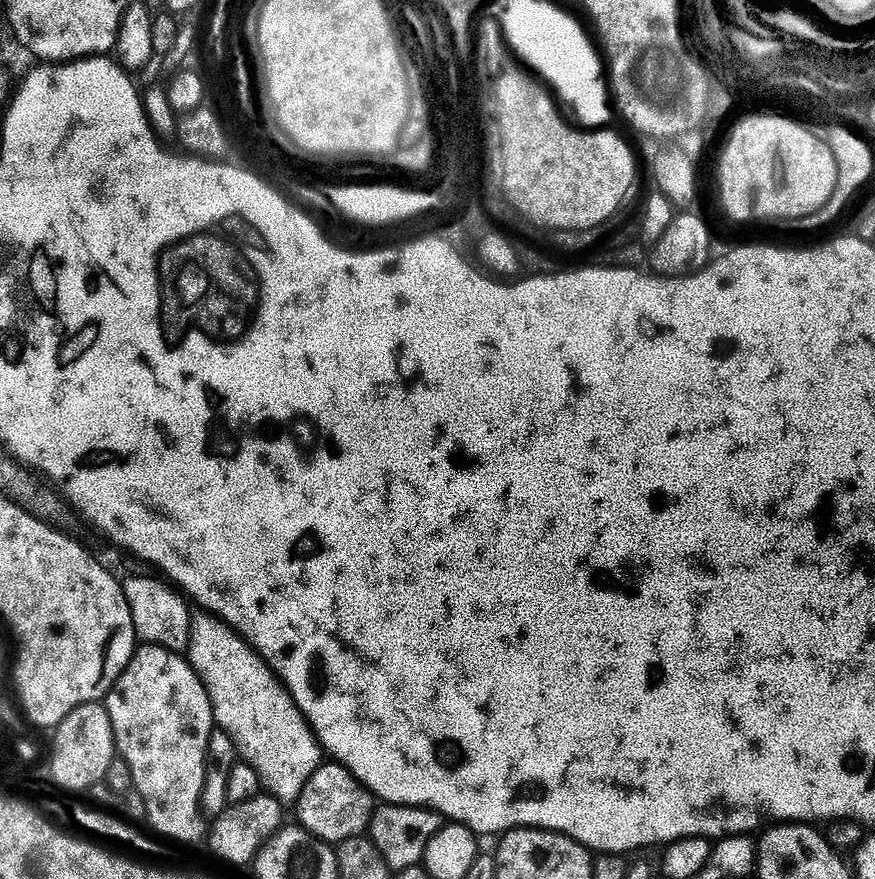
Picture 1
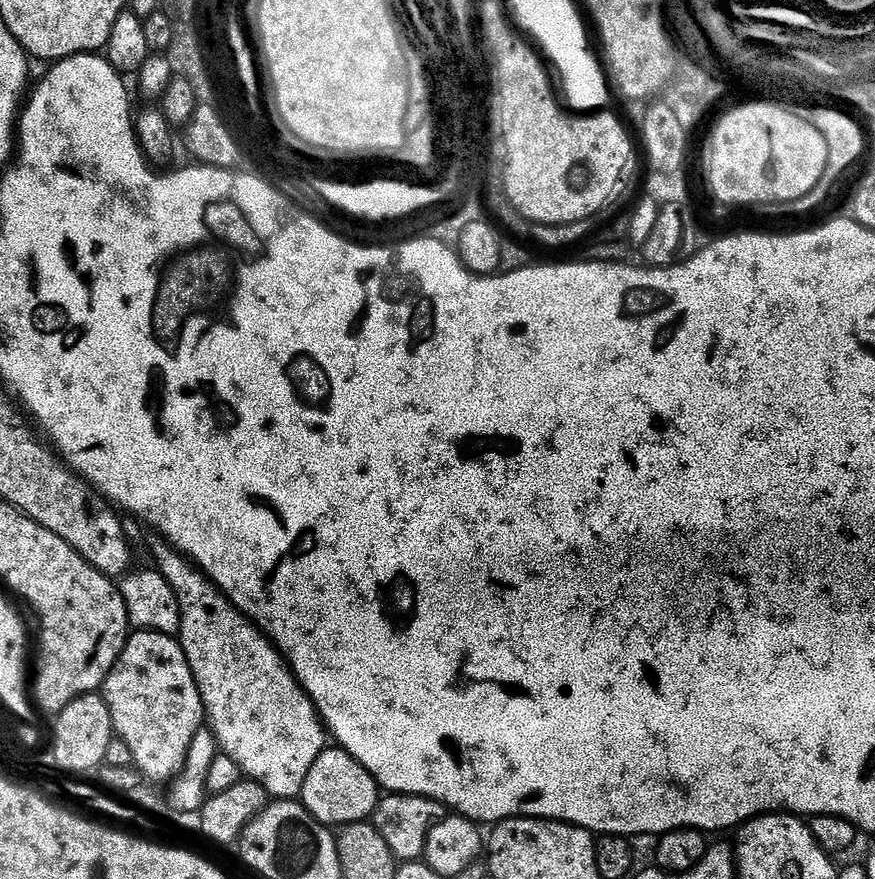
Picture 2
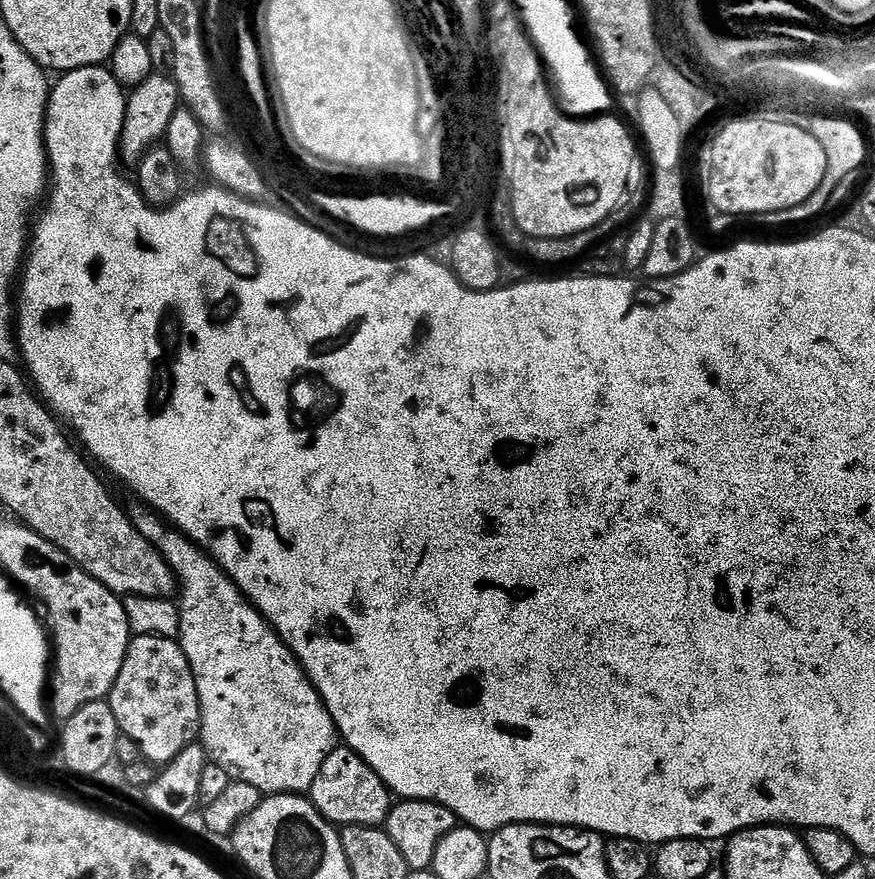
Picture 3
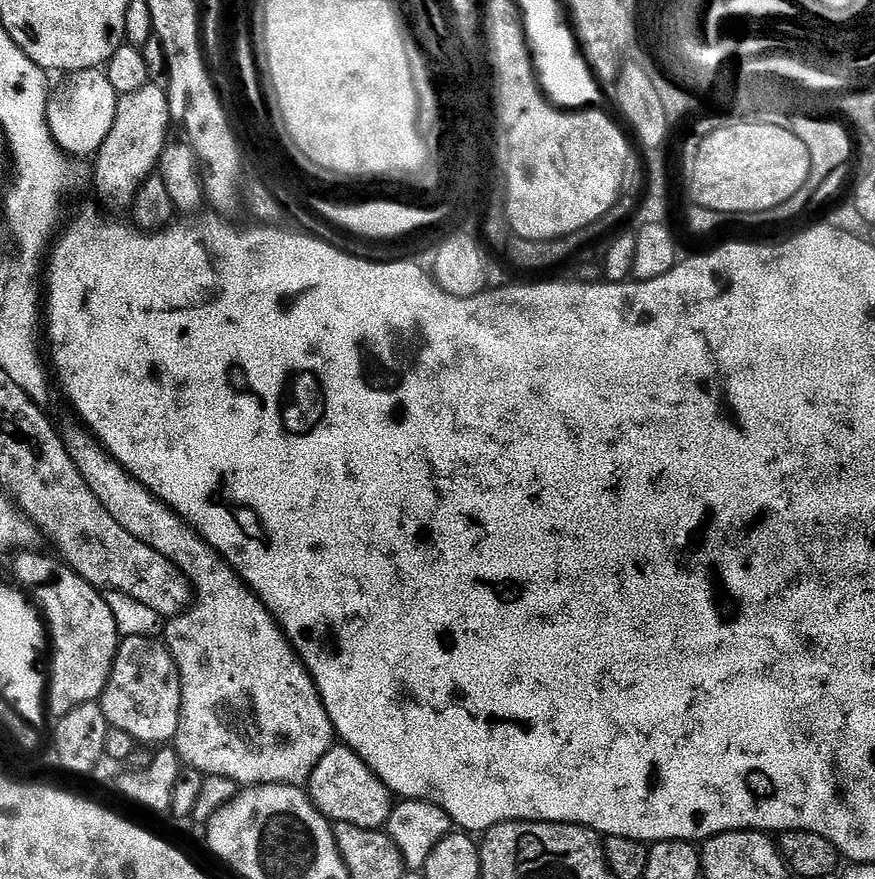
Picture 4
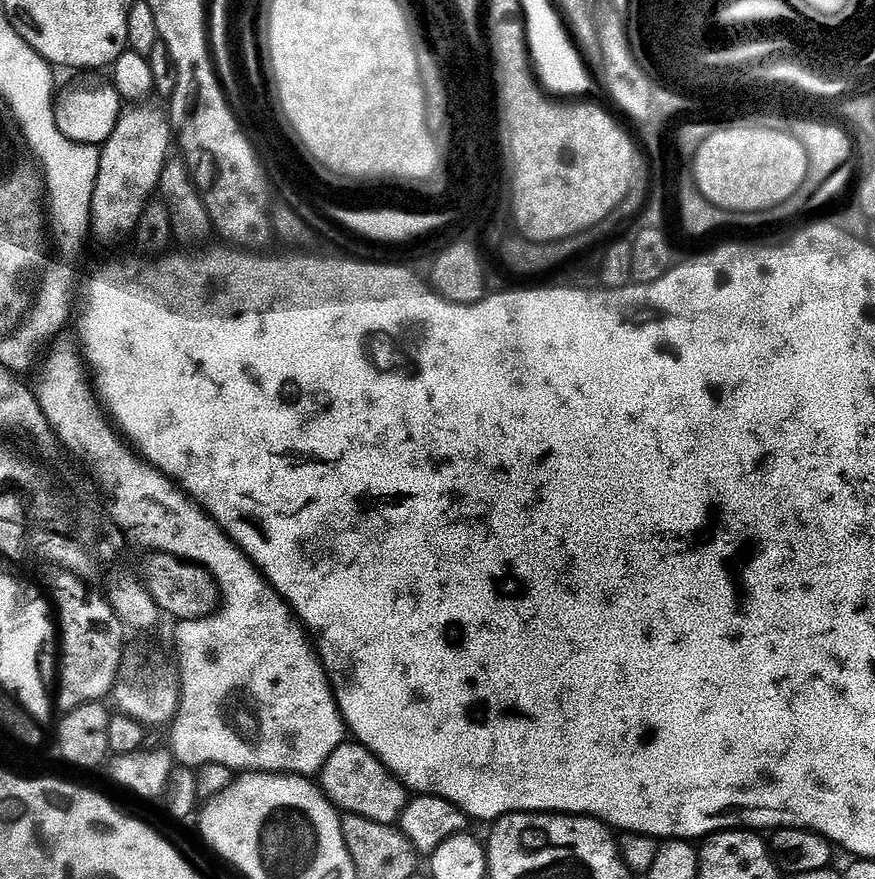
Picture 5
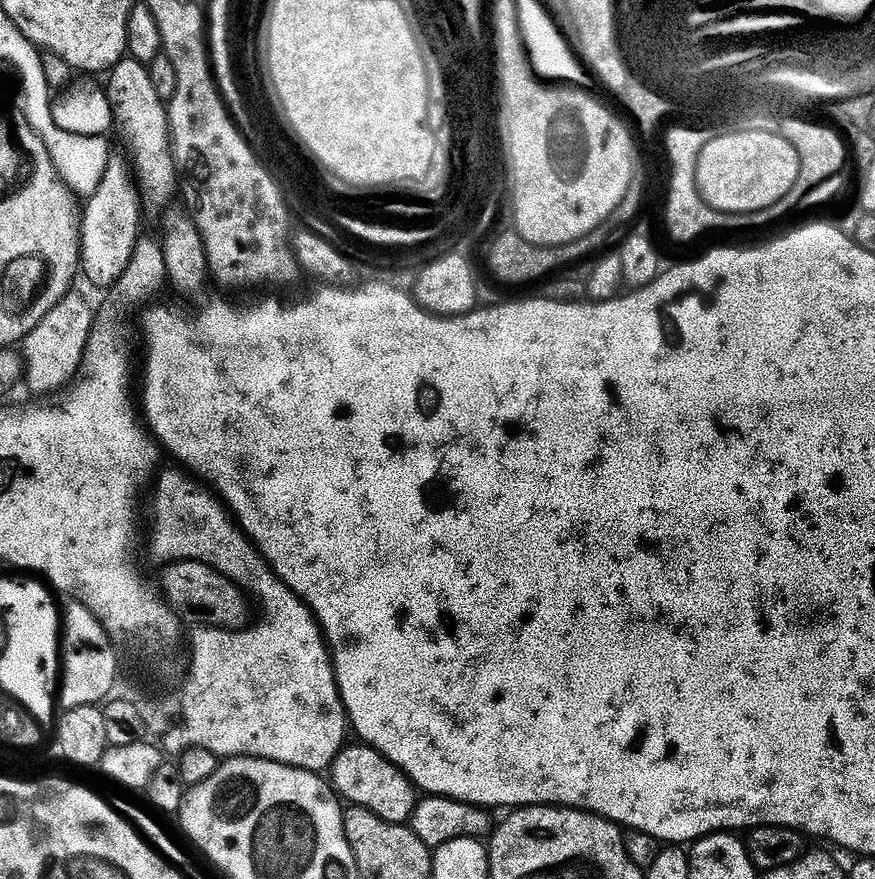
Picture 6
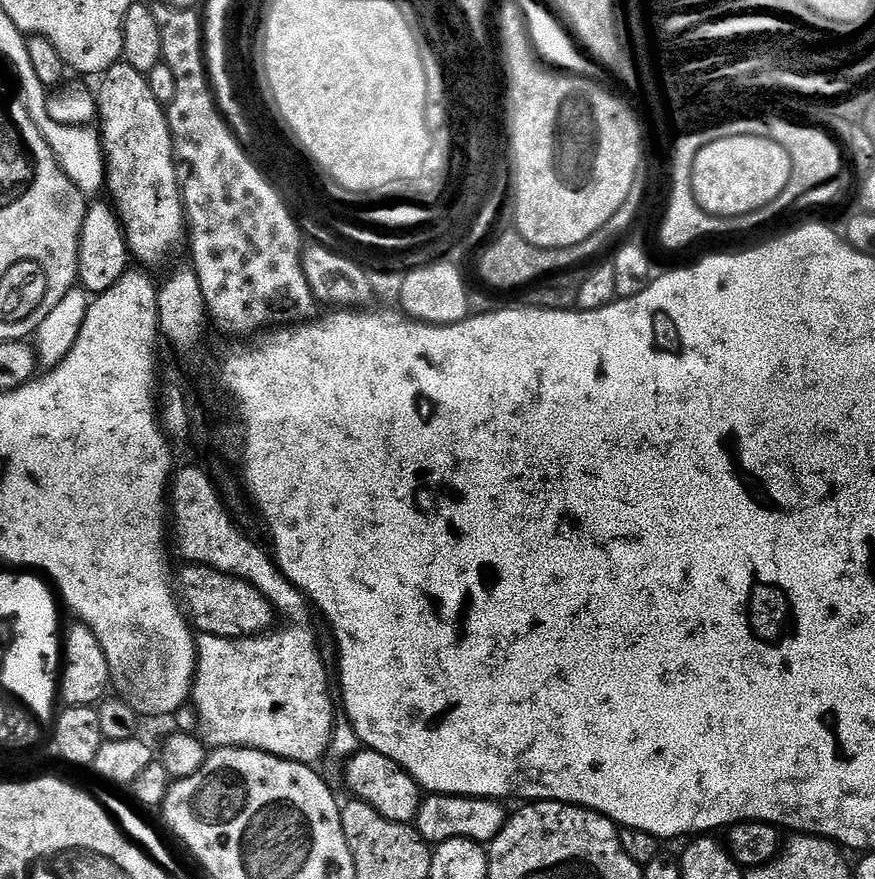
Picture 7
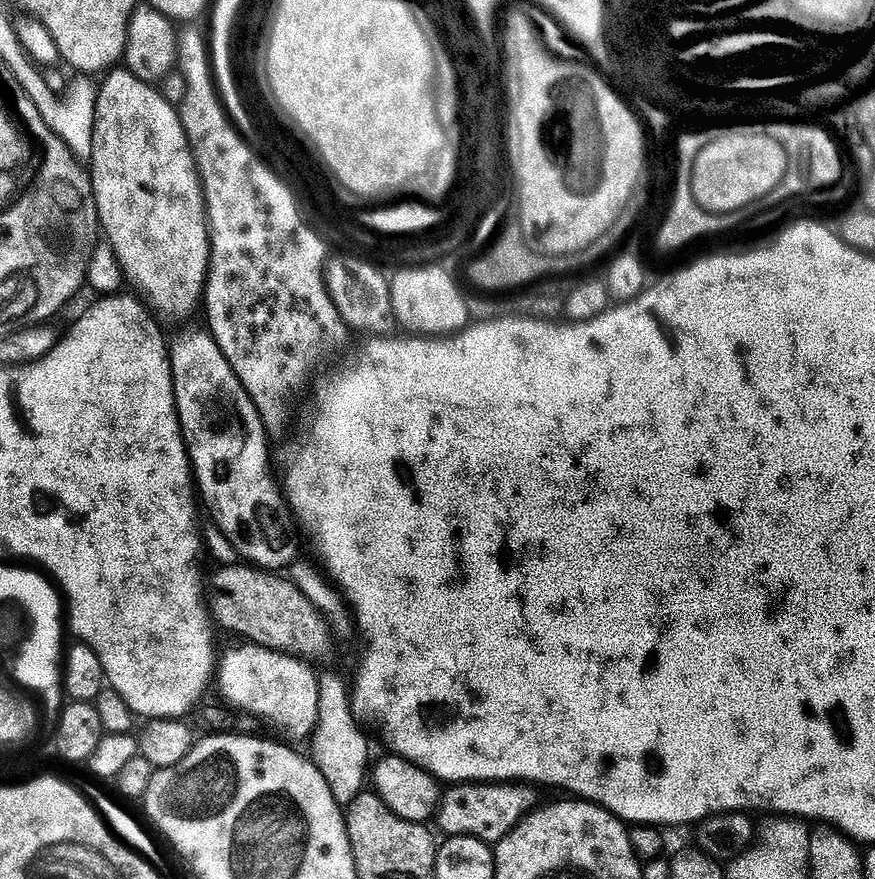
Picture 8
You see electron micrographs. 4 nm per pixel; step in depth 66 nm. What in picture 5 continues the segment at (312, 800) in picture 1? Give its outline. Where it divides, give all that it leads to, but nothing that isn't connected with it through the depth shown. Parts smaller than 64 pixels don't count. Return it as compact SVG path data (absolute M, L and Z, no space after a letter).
M359 742L339 745L318 773L318 783L329 802L336 805L341 813L361 816L379 824L395 825L410 799L409 789L393 776L392 771L369 748Z

